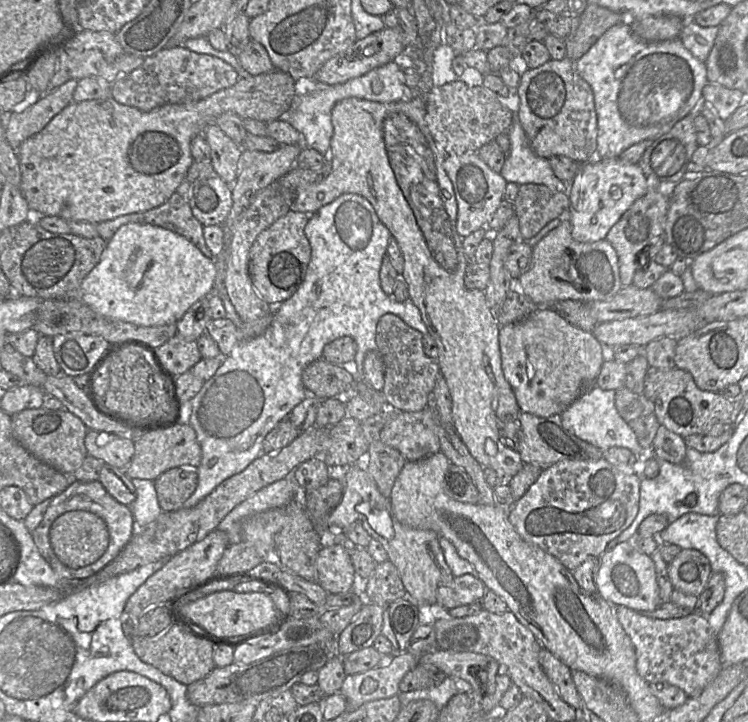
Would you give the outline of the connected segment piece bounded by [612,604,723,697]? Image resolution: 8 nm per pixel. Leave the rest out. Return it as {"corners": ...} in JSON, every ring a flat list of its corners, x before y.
{"corners":[[621,604,612,608,634,646,637,672,647,682,667,682,681,688,688,697,695,697,723,668,718,633,699,612,690,612,679,618,659,619]]}

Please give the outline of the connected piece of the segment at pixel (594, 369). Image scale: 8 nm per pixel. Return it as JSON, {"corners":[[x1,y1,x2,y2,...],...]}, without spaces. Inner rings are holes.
{"corners":[[538,308,525,319,499,331,504,377,522,412,539,417,563,413,585,390,595,385,603,360,603,345,592,333,572,325,552,308]]}

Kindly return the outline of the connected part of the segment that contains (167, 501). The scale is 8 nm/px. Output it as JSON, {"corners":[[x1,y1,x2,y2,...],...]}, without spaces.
{"corners":[[191,466,171,468,155,479,154,484,162,511,178,510,198,485,197,468]]}

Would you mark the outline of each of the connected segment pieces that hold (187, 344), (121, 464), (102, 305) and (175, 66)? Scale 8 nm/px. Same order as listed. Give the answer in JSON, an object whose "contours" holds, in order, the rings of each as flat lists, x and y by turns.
{"contours":[[[177,334,156,351,163,365,177,376,189,371,202,359,196,341]],[[88,430,85,436,87,454,105,464,125,470,134,455,134,442,107,432]],[[128,223,106,242,99,263,84,278,78,299,112,320,151,327,177,323,189,308,214,292,216,263,193,243,151,224]],[[170,45,144,59,143,64,128,74,121,75,110,87,110,95,118,103,143,112,165,104,197,102,235,85,238,72,222,59,193,52,184,45]]]}

